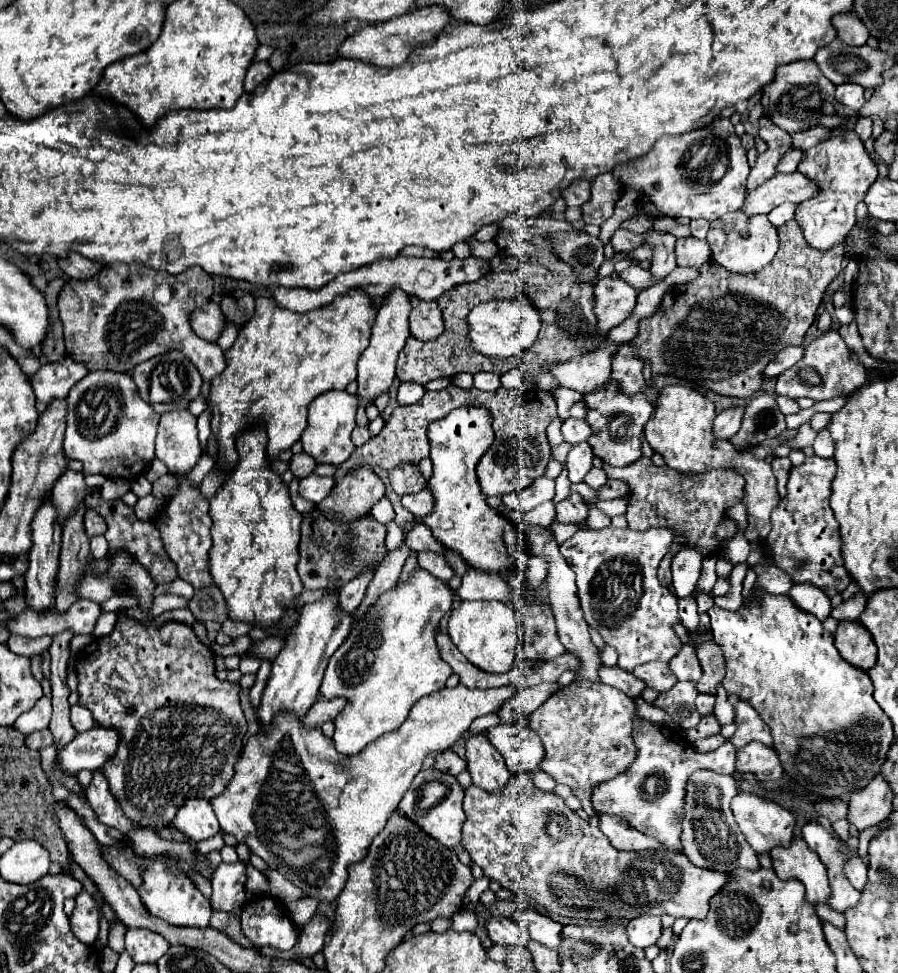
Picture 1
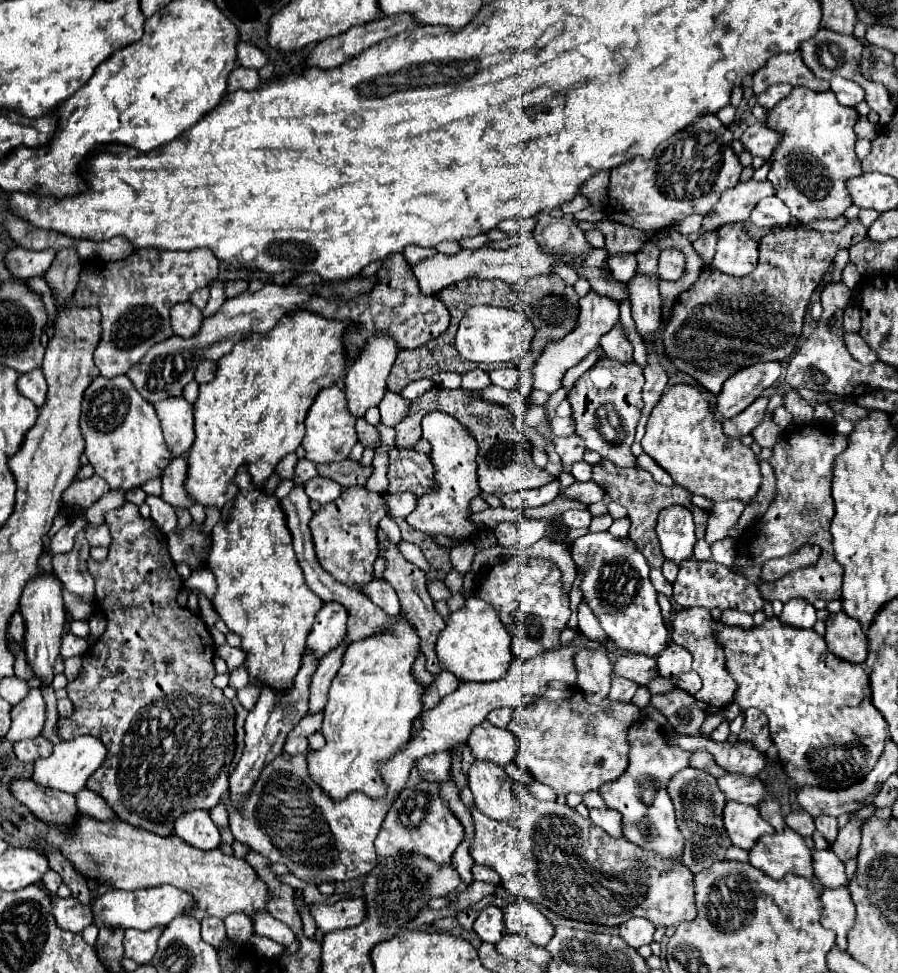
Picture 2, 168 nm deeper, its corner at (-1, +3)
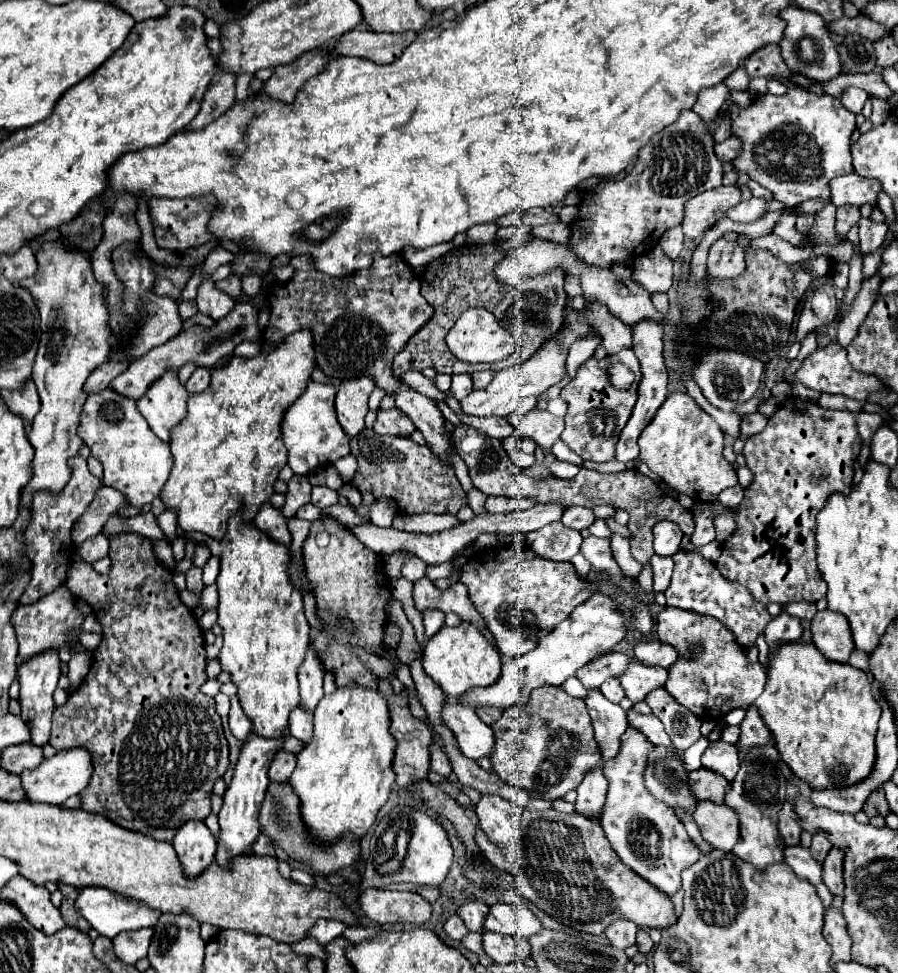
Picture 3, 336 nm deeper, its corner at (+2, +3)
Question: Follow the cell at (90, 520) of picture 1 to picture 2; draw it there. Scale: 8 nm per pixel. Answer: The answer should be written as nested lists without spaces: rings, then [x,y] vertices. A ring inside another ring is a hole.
[[[106,523],[100,525],[100,527],[88,529],[86,539],[88,539],[90,547],[110,547],[110,543],[112,543],[112,537],[110,537],[110,531],[108,531]]]

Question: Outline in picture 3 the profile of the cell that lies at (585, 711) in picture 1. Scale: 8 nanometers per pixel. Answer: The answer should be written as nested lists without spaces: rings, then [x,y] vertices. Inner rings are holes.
[[[541,687],[533,691],[533,695],[525,705],[515,705],[505,709],[501,719],[495,725],[491,725],[491,729],[495,731],[497,737],[495,749],[491,753],[495,773],[511,785],[525,787],[535,793],[543,793],[545,799],[559,799],[567,791],[577,789],[589,771],[603,765],[603,755],[599,743],[595,741],[593,725],[585,701],[567,695],[559,687]]]

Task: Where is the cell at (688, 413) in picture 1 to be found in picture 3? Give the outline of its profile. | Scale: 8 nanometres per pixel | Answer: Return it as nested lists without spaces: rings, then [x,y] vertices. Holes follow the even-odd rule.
[[[681,391],[671,393],[659,407],[657,415],[639,435],[641,461],[659,475],[671,489],[695,497],[697,501],[713,501],[723,489],[739,483],[735,467],[723,457],[725,439],[713,419]]]

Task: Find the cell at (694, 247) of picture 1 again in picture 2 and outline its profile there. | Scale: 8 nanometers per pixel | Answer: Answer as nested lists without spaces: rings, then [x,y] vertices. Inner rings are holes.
[[[666,249],[660,253],[658,275],[664,281],[678,281],[684,273],[684,255],[676,249]]]

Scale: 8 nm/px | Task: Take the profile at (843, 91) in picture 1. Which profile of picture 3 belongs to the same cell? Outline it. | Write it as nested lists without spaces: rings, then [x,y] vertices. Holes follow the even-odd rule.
[[[849,87],[841,93],[841,103],[845,109],[849,109],[851,113],[859,113],[863,109],[863,103],[867,101],[867,93],[863,89],[857,89],[857,87]]]

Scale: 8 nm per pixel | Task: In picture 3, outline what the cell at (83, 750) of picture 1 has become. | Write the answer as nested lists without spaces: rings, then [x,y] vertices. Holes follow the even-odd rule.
[[[71,747],[65,751],[57,751],[49,759],[43,759],[37,769],[23,771],[21,779],[23,779],[23,787],[25,787],[29,801],[43,801],[43,803],[61,805],[67,797],[81,793],[83,787],[89,783],[91,775],[93,775],[91,753],[85,747]]]

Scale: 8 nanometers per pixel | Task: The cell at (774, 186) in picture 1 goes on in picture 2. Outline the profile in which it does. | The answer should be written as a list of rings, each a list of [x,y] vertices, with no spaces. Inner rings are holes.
[[[750,179],[748,183],[738,183],[736,187],[730,187],[720,197],[720,203],[716,203],[716,207],[712,207],[712,211],[702,219],[702,229],[698,233],[690,234],[688,239],[693,243],[694,239],[702,235],[702,231],[712,231],[728,223],[746,221],[756,203],[770,195],[774,195],[774,187],[768,181]]]

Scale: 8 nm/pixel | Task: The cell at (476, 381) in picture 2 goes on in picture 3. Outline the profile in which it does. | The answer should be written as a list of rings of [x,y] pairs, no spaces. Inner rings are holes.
[[[453,375],[453,383],[451,383],[451,393],[457,401],[461,401],[465,395],[469,395],[473,391],[473,379],[471,375]]]

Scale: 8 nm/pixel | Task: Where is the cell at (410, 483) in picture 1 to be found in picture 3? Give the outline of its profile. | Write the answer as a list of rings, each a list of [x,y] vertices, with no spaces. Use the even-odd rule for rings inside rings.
[[[373,429],[361,431],[351,439],[351,453],[359,461],[359,469],[353,477],[353,485],[359,491],[371,491],[377,499],[395,499],[399,511],[405,515],[413,513],[451,513],[455,515],[467,505],[467,495],[455,477],[451,467],[445,467],[427,447],[413,443],[409,437],[377,435]]]

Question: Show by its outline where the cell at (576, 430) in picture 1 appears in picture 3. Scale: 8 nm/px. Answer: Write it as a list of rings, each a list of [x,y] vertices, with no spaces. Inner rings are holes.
[[[529,411],[527,415],[513,413],[509,421],[523,437],[529,437],[539,447],[543,447],[543,451],[551,449],[565,429],[565,421],[551,415],[549,411]]]

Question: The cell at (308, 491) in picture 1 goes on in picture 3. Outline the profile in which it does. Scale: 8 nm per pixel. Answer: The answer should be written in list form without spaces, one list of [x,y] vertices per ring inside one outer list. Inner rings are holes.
[[[317,485],[317,487],[313,487],[313,491],[311,491],[311,503],[315,505],[315,507],[319,507],[319,509],[327,509],[327,507],[331,507],[333,503],[337,503],[337,491],[333,491],[333,489],[329,489],[329,487],[325,487],[325,485]]]

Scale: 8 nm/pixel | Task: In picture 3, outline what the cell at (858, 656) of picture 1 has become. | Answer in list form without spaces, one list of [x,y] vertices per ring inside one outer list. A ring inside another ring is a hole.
[[[829,609],[819,611],[811,621],[811,633],[813,633],[815,647],[829,661],[839,661],[839,663],[849,661],[849,655],[855,649],[855,643],[845,615]]]

